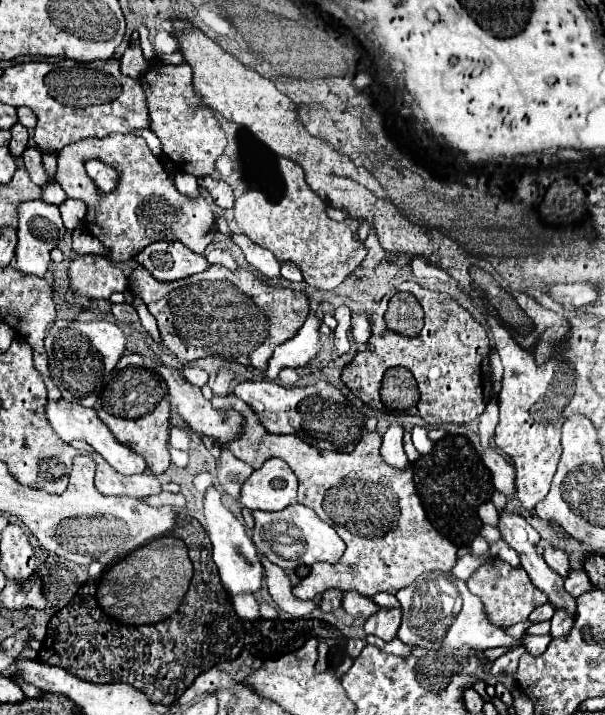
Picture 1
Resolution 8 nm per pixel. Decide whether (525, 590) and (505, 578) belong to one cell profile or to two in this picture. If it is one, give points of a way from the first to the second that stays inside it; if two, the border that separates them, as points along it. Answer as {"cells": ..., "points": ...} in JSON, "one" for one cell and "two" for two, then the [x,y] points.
{"cells":"one","points":[[514,589]]}

